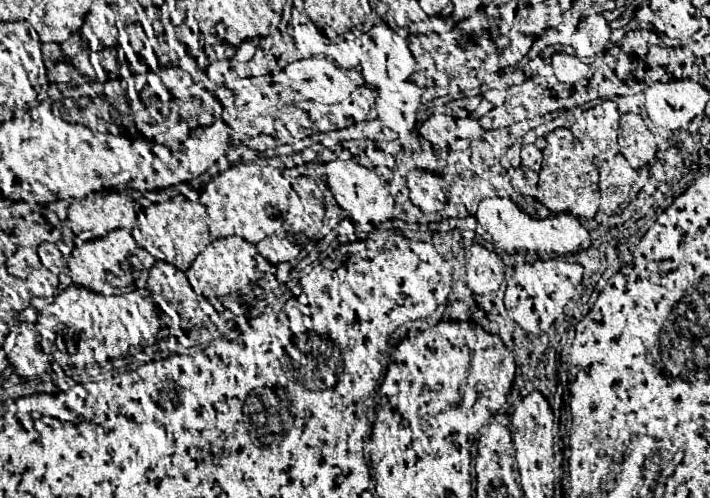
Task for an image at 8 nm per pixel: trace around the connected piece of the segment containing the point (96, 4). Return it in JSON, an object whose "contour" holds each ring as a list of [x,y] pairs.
{"contour":[[[93,1],[80,33],[89,49],[93,51],[117,47],[119,29],[115,9],[105,1]]]}

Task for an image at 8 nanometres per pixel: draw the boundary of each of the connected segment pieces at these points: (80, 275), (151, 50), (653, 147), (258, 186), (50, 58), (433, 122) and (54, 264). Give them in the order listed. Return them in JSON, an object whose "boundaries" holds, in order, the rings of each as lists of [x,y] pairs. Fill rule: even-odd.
{"boundaries":[[[[115,229],[103,237],[85,241],[79,247],[75,247],[69,257],[69,273],[75,285],[87,287],[103,295],[121,295],[135,289],[145,289],[149,271],[155,267],[155,263],[157,261],[149,253],[137,247],[129,231]],[[137,255],[143,255],[143,261]]],[[[164,33],[146,38],[143,47],[143,60],[153,72],[178,62],[187,55],[187,49],[177,38],[166,37]]],[[[621,113],[617,131],[617,149],[627,163],[639,171],[657,157],[657,141],[649,131],[649,123],[639,113]]],[[[235,163],[229,169],[221,171],[201,193],[199,203],[207,209],[209,233],[215,239],[237,235],[251,245],[257,245],[269,235],[275,235],[285,221],[289,205],[289,179],[269,167],[259,163]]],[[[43,43],[41,45],[41,53],[43,53],[45,67],[51,67],[61,59],[60,45],[57,43]]],[[[431,115],[421,123],[419,133],[435,151],[439,151],[453,143],[453,127],[455,121],[449,115]]],[[[43,243],[37,247],[37,255],[43,263],[43,267],[47,267],[51,273],[59,273],[61,267],[63,267],[63,257],[59,253],[59,249],[53,245],[53,243]]]]}

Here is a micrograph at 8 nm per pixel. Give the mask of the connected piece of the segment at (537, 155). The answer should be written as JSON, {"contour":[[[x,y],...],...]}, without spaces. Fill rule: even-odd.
{"contour":[[[523,145],[519,157],[521,157],[523,167],[539,173],[539,169],[541,169],[541,151],[535,145]]]}

